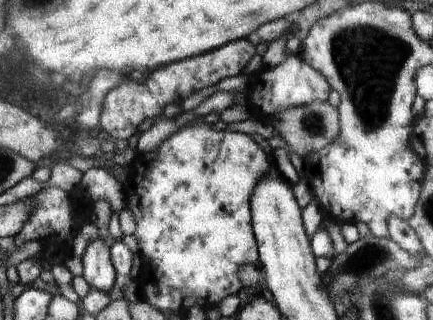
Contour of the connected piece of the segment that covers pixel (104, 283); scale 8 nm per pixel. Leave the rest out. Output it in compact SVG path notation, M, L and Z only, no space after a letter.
M99 235L88 242L82 264L83 278L90 284L91 289L98 289L102 293L112 290L117 273L111 260L110 247Z

